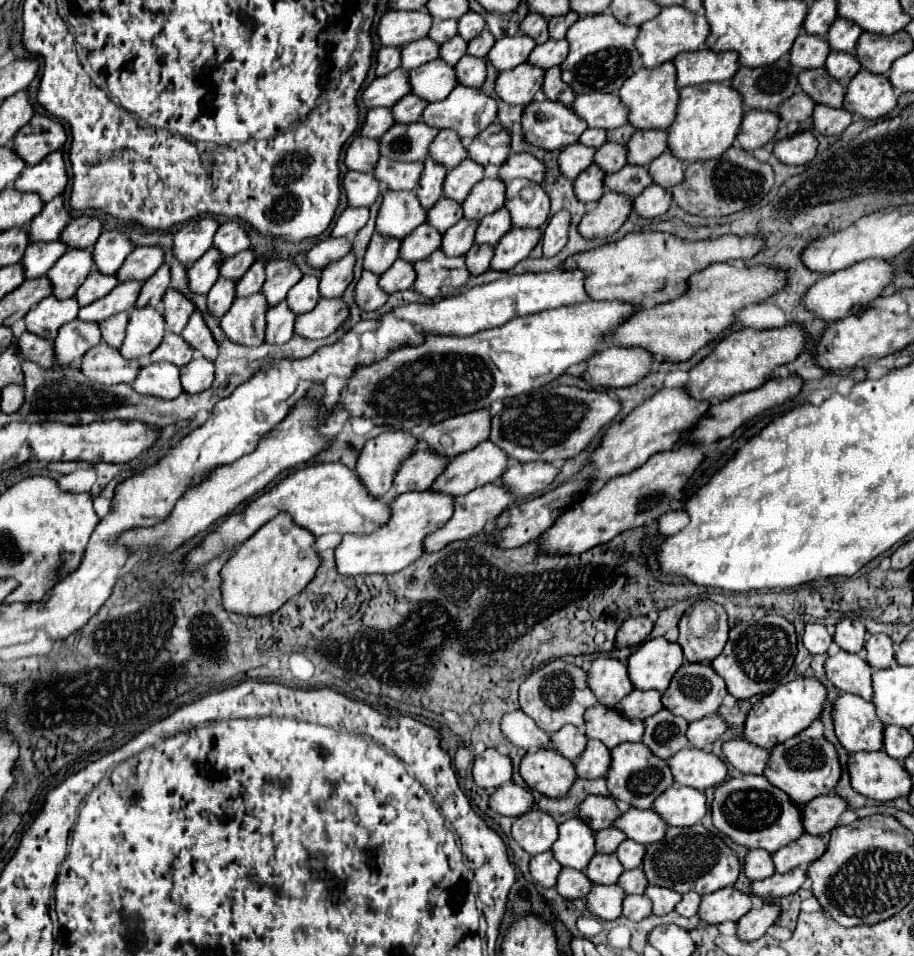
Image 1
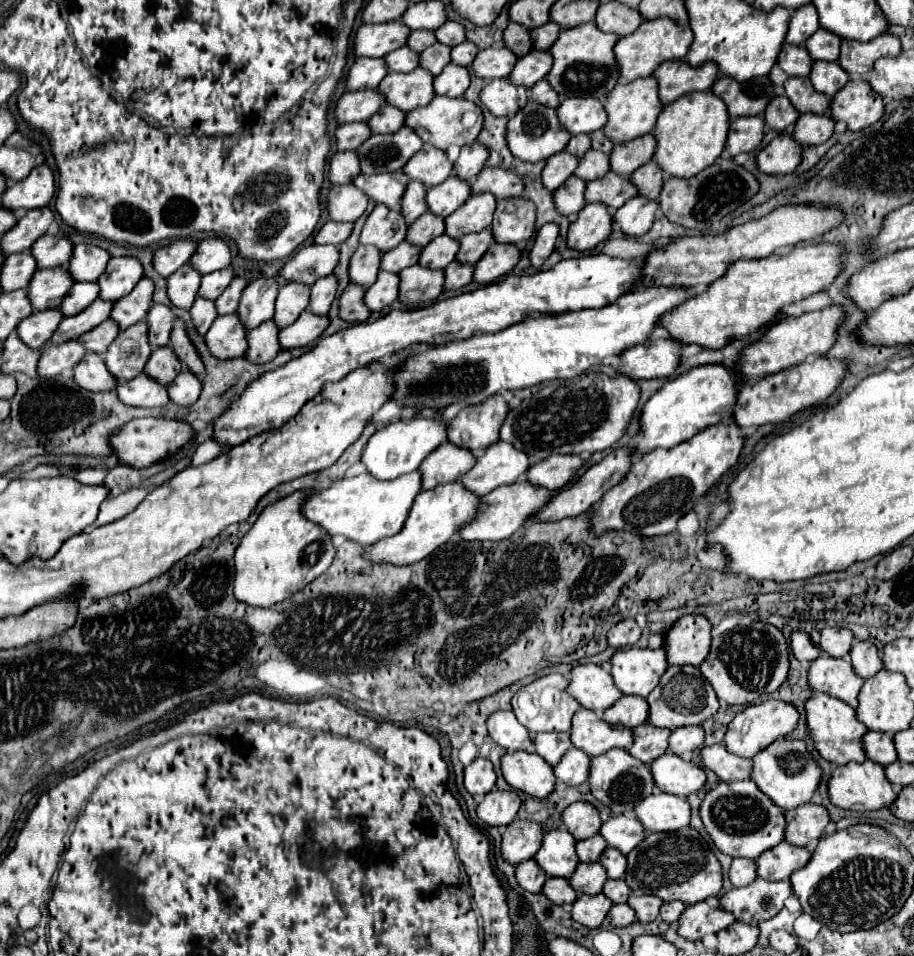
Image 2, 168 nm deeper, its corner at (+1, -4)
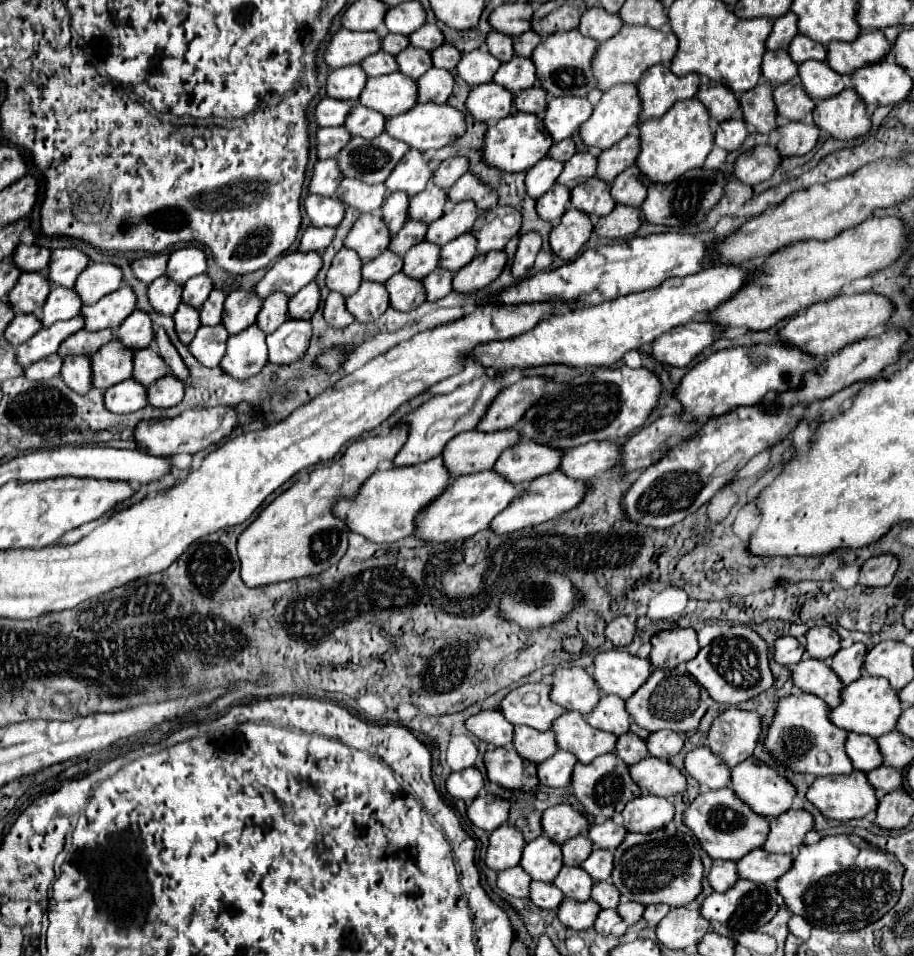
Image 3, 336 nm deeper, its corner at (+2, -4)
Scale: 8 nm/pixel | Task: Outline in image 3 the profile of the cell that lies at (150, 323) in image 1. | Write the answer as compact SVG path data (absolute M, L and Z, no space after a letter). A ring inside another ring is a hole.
M117 339L103 345L95 355L91 355L91 387L109 389L131 377L133 357L131 351L125 349Z

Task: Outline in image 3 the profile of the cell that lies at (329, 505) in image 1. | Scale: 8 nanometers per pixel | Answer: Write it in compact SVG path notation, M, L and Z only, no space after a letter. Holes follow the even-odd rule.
M435 457L429 459L427 463L417 463L417 465L409 465L409 467L391 467L387 471L375 471L359 489L359 495L355 499L341 499L335 505L335 515L345 519L347 527L353 533L361 533L363 537L367 537L373 543L395 543L399 539L405 539L409 535L415 533L415 519L417 515L439 495L443 495L443 491L447 491L451 483L451 473L443 463L443 457Z

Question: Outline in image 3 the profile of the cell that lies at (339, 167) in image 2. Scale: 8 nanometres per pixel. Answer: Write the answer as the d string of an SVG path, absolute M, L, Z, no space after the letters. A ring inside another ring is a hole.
M335 159L317 161L313 165L311 181L309 181L307 191L315 193L315 195L323 195L323 197L333 197L341 179L343 179L343 175L339 173L339 167L337 167Z

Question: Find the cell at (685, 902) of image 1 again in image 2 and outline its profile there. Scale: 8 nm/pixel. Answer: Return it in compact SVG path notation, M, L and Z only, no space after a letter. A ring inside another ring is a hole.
M672 901L672 903L664 903L662 909L660 909L660 917L662 921L666 923L676 923L682 915L682 911L686 909L686 903L680 903L680 901Z

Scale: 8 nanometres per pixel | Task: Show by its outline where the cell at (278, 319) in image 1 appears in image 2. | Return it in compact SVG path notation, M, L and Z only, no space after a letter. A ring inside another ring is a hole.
M270 319L268 323L262 323L260 327L248 331L248 353L246 357L252 363L268 363L280 353L280 341L278 341L278 331L276 321Z

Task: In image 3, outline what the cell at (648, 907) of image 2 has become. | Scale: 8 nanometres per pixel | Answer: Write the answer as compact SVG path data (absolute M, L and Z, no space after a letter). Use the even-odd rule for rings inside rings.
M623 901L619 907L617 907L617 913L621 915L621 919L627 923L627 925L635 925L641 915L643 915L643 905L635 903L635 901Z

